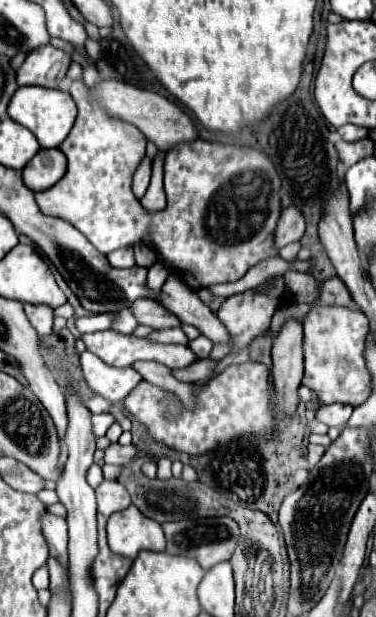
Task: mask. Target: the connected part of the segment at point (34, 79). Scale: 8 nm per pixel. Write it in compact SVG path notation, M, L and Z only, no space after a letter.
M53 45L37 47L17 71L17 85L57 87L69 69L69 55Z

